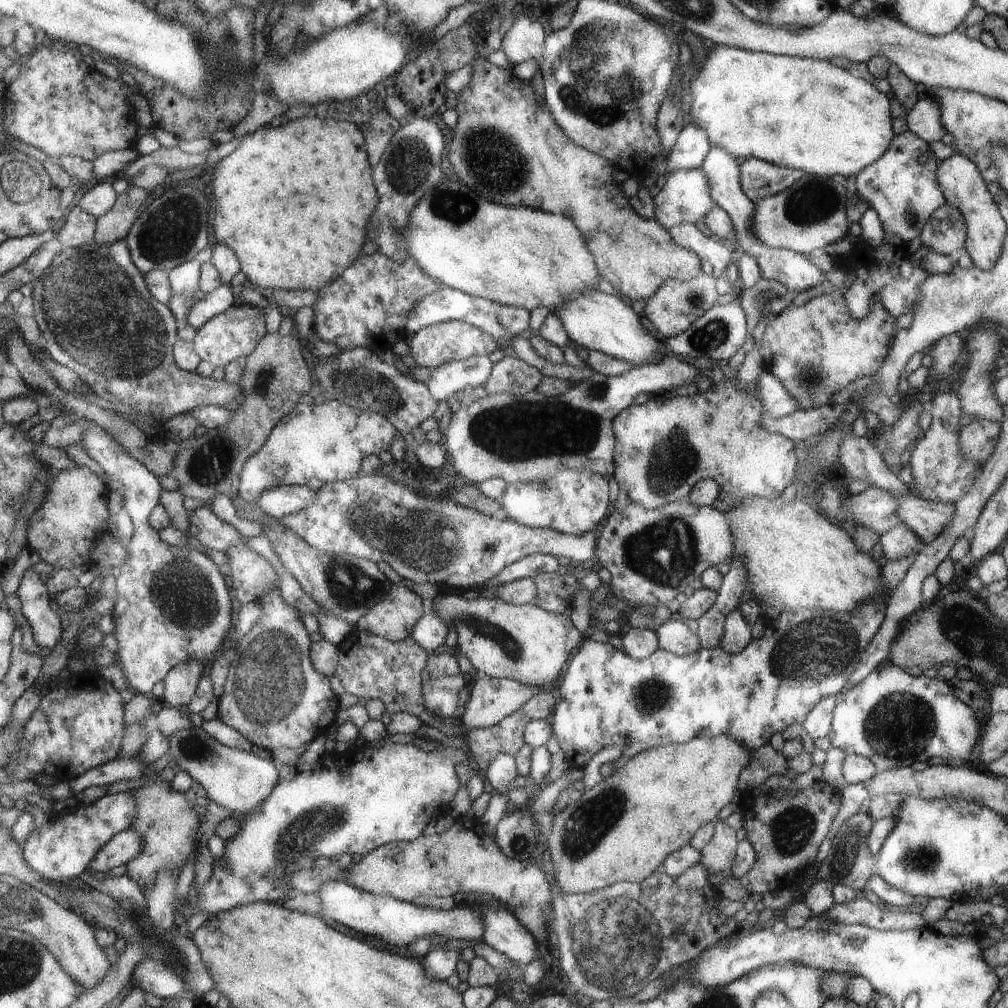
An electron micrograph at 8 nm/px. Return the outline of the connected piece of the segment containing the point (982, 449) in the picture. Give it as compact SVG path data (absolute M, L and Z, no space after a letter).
M975 420L960 428L958 451L974 463L983 464L989 458L999 434L1000 422Z

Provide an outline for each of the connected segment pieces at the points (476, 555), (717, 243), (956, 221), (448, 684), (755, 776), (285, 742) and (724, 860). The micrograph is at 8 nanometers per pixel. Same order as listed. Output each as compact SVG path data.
M359 474L352 479L322 483L315 498L297 514L285 515L282 522L289 524L310 545L331 554L353 555L373 562L386 562L403 579L415 583L429 583L438 592L457 588L462 593L488 586L488 580L501 569L527 555L541 553L556 559L565 556L573 563L589 564L594 560L597 529L579 536L551 529L529 527L511 519L499 520L488 514L460 505L449 497L419 496L393 478L383 474Z
M679 223L674 225L673 227L669 227L666 229L666 231L669 233L669 236L671 237L671 240L680 247L683 247L684 249L690 250L691 252L694 252L700 260L703 262L709 262L712 269L712 275L717 278L719 276L724 276L724 269L725 266L729 263L729 258L731 258L731 250L729 250L729 246L725 246L723 244L723 241L709 236L703 235L696 227L695 225L691 223Z
M943 203L925 221L919 231L921 245L942 255L953 255L954 250L964 246L964 223L962 214L951 205Z
M456 674L430 677L422 686L424 700L429 709L445 717L454 717L459 704L459 692L467 686L469 676Z
M767 742L751 752L747 766L741 769L737 776L737 792L743 792L760 786L768 776L784 775L788 770L786 759L779 752L775 752Z
M279 587L260 601L264 611L236 648L225 692L217 701L217 718L259 748L268 751L281 746L297 748L323 735L334 724L341 706L339 695L333 690L330 678L321 674L311 660L310 648L314 642L311 642L310 632L302 618L304 614L281 598Z
M723 817L715 821L709 842L699 851L699 863L711 876L713 874L729 875L734 850L738 843L735 839L735 831L723 821Z

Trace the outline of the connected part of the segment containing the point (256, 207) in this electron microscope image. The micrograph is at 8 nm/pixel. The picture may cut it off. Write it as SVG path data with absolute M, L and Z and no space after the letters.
M305 116L279 128L261 128L245 136L241 146L217 164L211 186L217 200L215 238L237 252L243 272L267 294L279 288L311 288L319 292L339 278L361 256L369 238L367 226L379 202L365 148L365 132L351 122L319 116Z

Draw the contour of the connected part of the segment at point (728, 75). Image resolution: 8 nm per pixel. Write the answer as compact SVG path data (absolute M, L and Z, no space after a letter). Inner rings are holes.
M715 45L710 50L709 56L705 58L699 74L691 80L691 84L688 84L688 91L690 92L690 104L687 110L691 108L692 121L700 124L705 129L711 145L720 146L739 160L753 157L788 169L797 168L797 170L803 170L803 173L810 174L811 176L827 177L831 176L831 174L855 176L863 166L871 164L871 162L877 160L885 152L885 148L890 145L890 140L894 135L891 132L891 116L889 116L887 96L881 94L881 92L877 92L874 84L869 84L869 82L865 82L861 78L853 78L853 76L849 76L847 70L831 66L829 61L823 59L813 60L811 57L796 57L793 55L775 56L773 53L763 51L757 52L737 47Z

